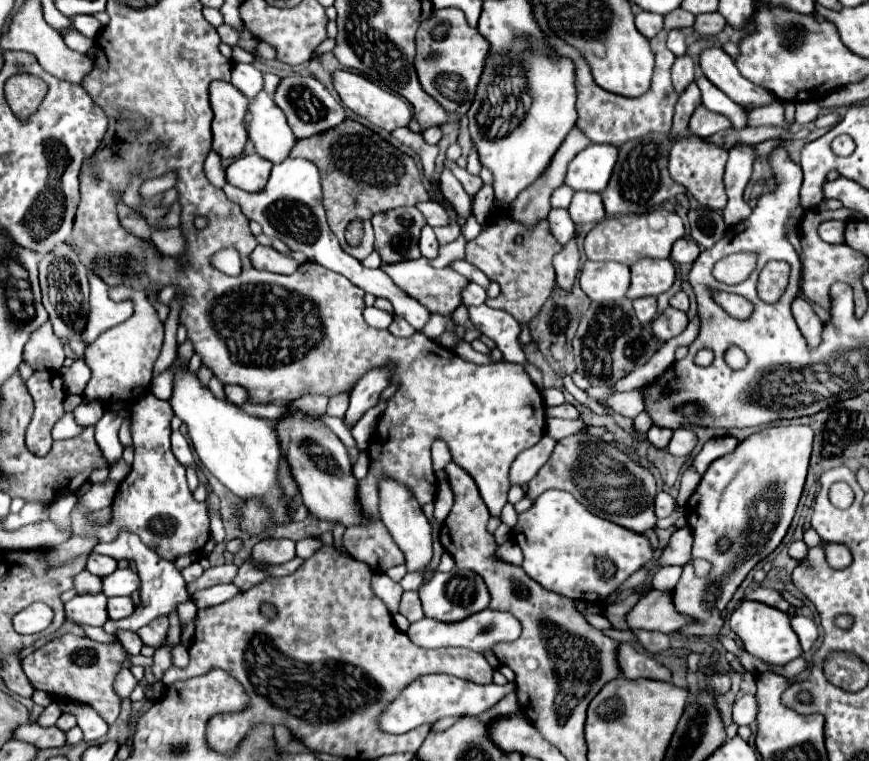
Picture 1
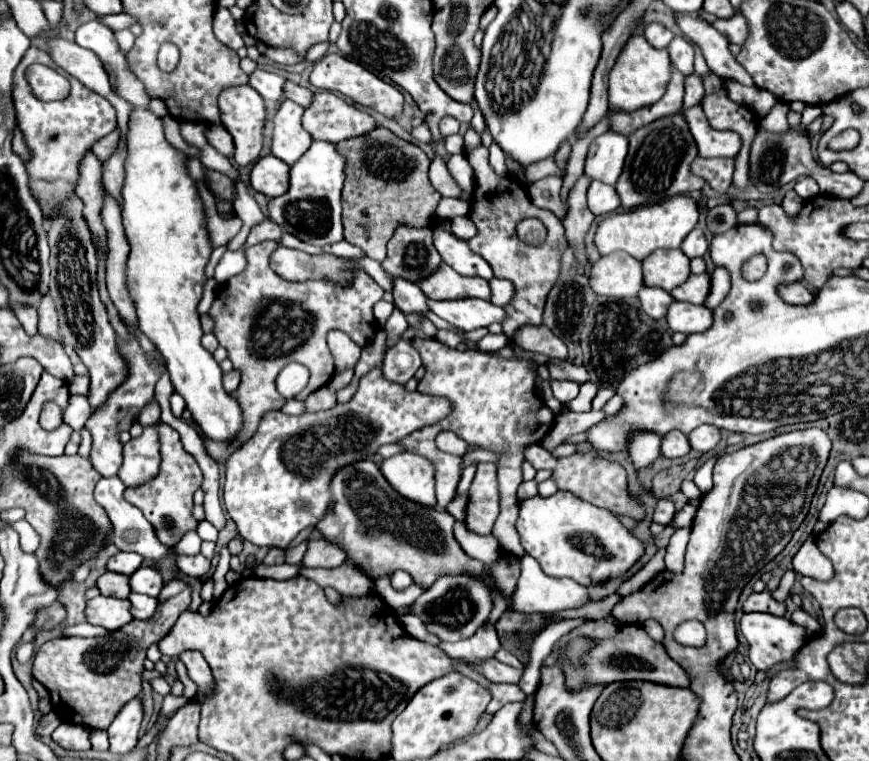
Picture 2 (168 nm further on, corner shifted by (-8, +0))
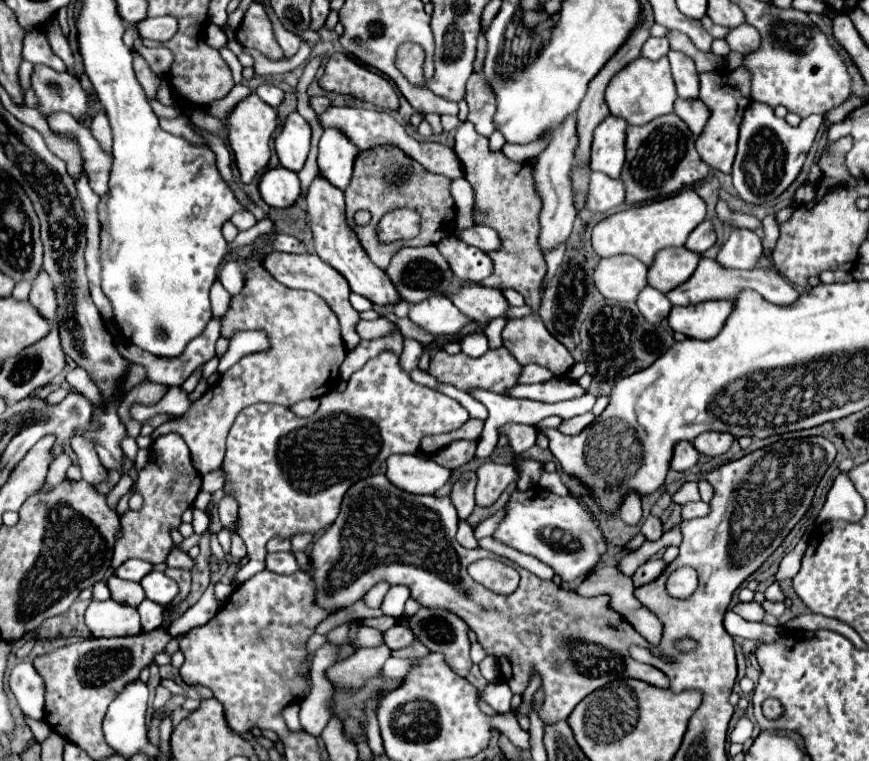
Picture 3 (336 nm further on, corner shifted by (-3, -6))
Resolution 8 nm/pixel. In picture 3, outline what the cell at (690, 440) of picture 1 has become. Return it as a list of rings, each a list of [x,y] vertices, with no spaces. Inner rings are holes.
[[[702,433],[692,443],[702,455],[714,457],[730,449],[730,445],[734,443],[734,435],[732,433]]]

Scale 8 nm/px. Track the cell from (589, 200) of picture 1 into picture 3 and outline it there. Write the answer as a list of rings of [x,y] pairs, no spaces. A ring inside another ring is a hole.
[[[592,173],[588,209],[608,211],[618,207],[624,201],[624,183],[622,179],[612,179],[604,173]]]

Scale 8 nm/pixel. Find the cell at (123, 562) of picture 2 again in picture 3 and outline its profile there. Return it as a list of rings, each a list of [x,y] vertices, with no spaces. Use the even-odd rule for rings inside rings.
[[[130,559],[128,563],[124,563],[122,567],[118,567],[116,575],[120,579],[128,579],[128,581],[142,581],[150,571],[152,571],[152,563],[148,561],[140,561],[140,559]]]

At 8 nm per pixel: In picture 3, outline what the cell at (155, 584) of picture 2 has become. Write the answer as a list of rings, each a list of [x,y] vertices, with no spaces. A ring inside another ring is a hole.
[[[152,571],[150,575],[146,575],[140,585],[144,587],[146,591],[146,597],[154,603],[160,603],[160,605],[170,605],[174,601],[174,597],[178,595],[178,583],[174,579],[170,579],[168,575],[160,573],[160,571]]]

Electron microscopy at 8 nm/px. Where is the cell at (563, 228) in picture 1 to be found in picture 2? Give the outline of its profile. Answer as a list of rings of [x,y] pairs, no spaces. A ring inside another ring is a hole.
[[[545,177],[541,181],[535,181],[533,185],[529,185],[527,193],[531,197],[531,201],[541,207],[541,209],[549,209],[551,213],[555,213],[561,221],[565,221],[567,217],[567,201],[561,199],[561,177]]]

